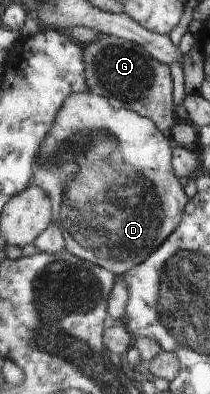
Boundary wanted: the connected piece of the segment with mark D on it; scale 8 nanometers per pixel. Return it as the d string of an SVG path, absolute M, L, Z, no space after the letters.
M90 90L72 94L67 102L64 102L61 112L58 112L56 121L45 137L41 147L40 161L34 166L33 183L49 191L53 199L54 223L62 228L67 239L67 250L82 259L98 264L103 268L113 271L117 276L124 276L138 267L138 263L145 262L156 250L160 250L169 237L181 226L185 218L185 211L191 200L186 195L186 189L176 175L174 165L174 150L170 136L164 135L158 124L144 114L129 109L116 109L112 102L104 96L98 95Z

